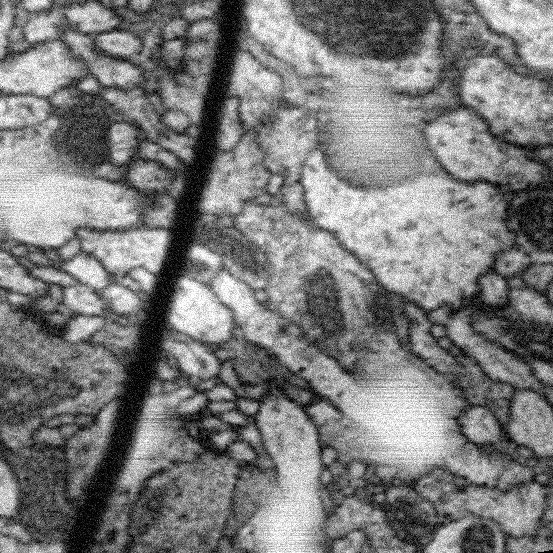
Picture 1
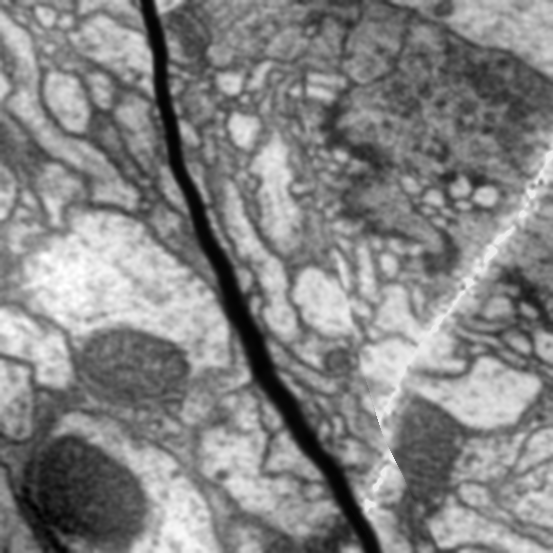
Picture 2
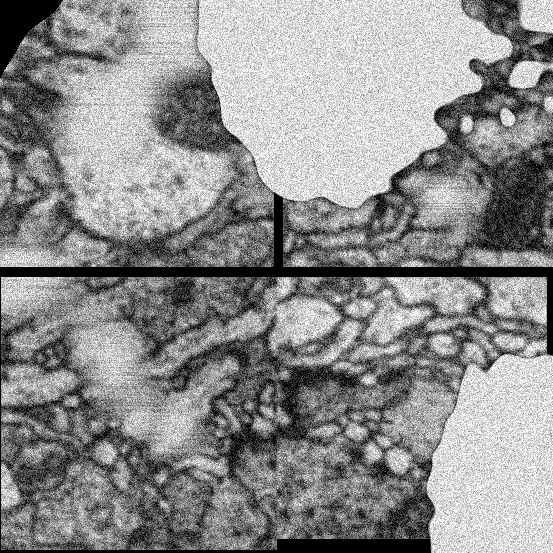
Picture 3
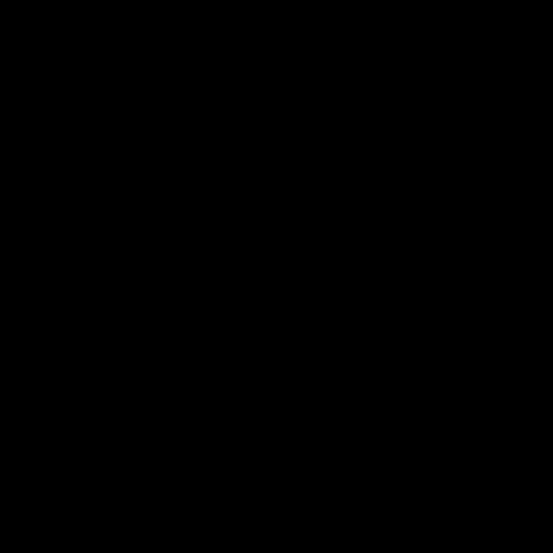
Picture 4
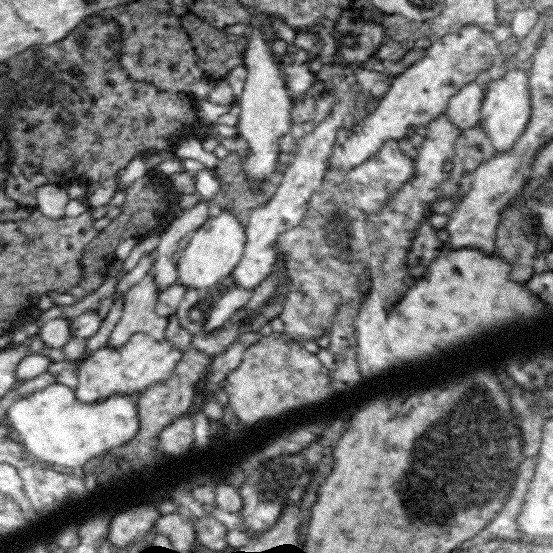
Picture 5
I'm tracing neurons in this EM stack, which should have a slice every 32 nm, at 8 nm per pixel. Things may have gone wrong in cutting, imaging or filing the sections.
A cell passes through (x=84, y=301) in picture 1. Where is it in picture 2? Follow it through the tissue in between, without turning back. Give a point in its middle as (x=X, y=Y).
(x=497, y=309)

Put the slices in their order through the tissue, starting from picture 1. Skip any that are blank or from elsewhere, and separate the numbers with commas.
1, 5, 3, 2

